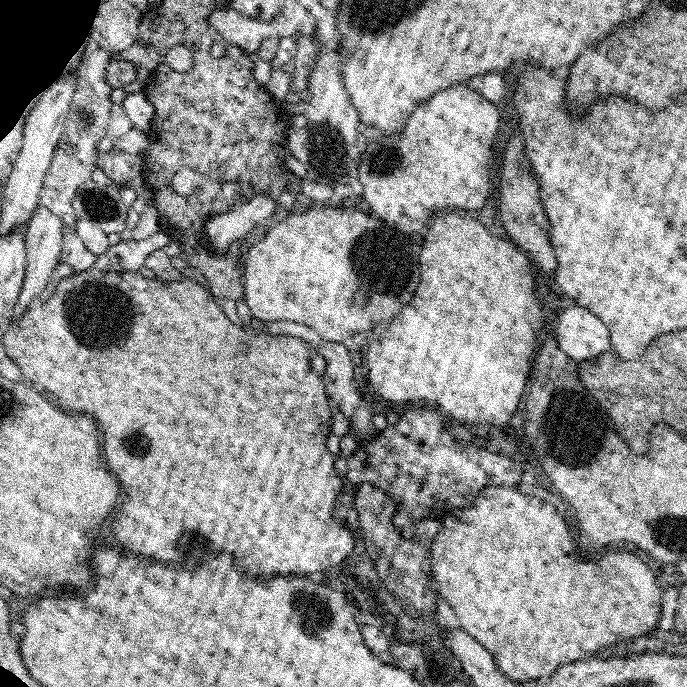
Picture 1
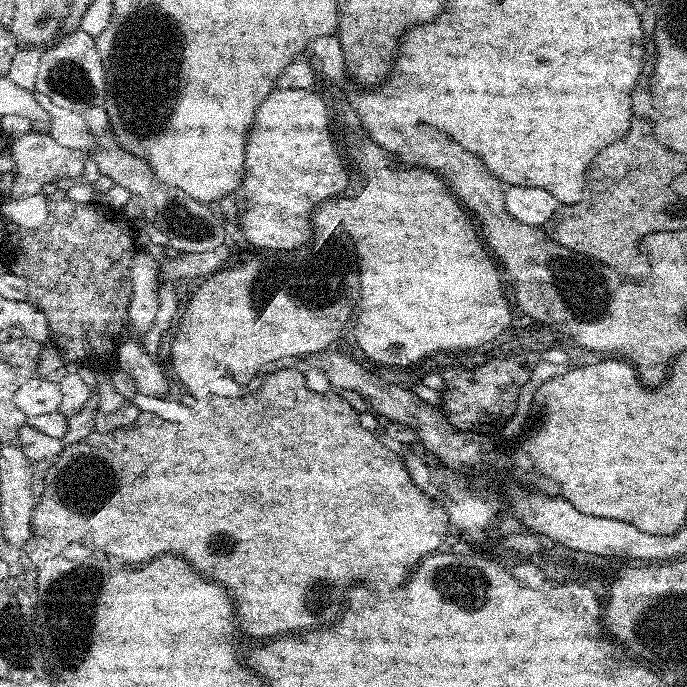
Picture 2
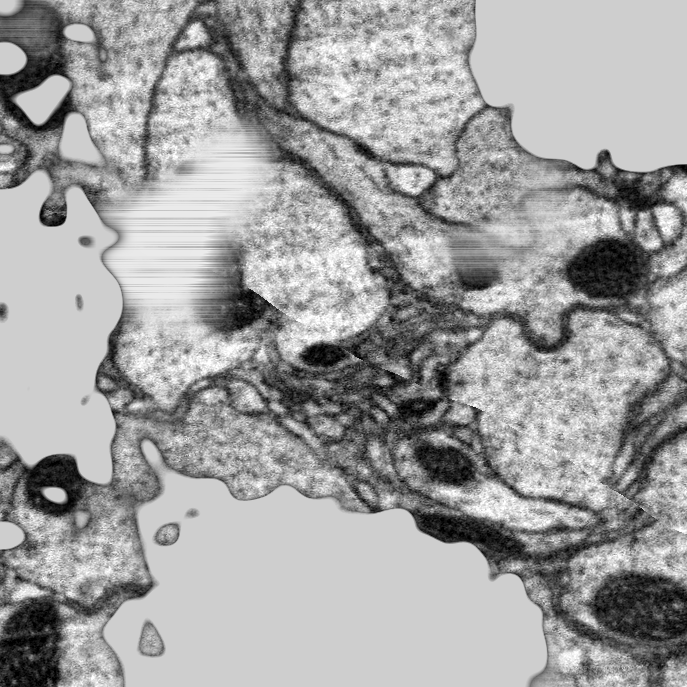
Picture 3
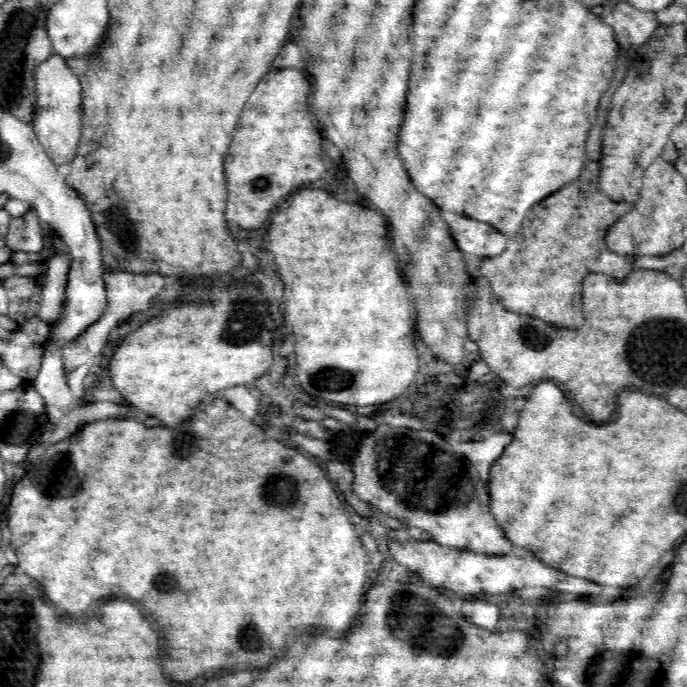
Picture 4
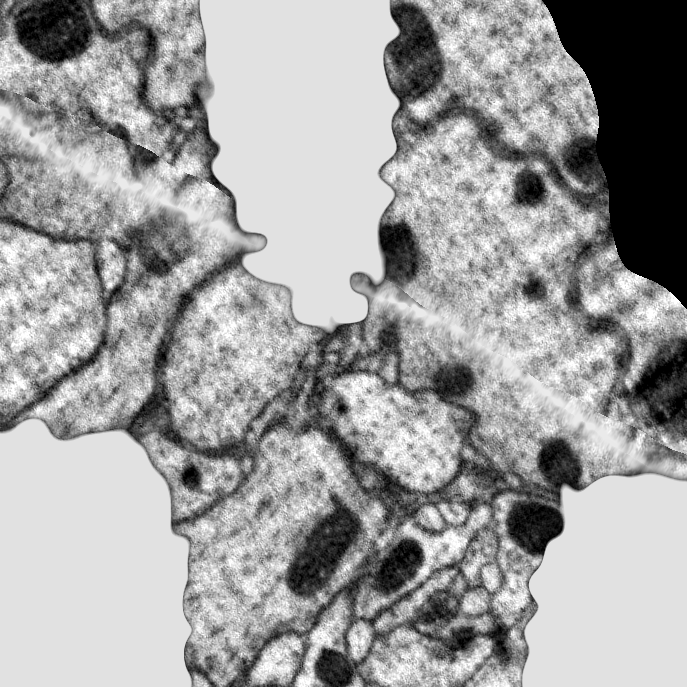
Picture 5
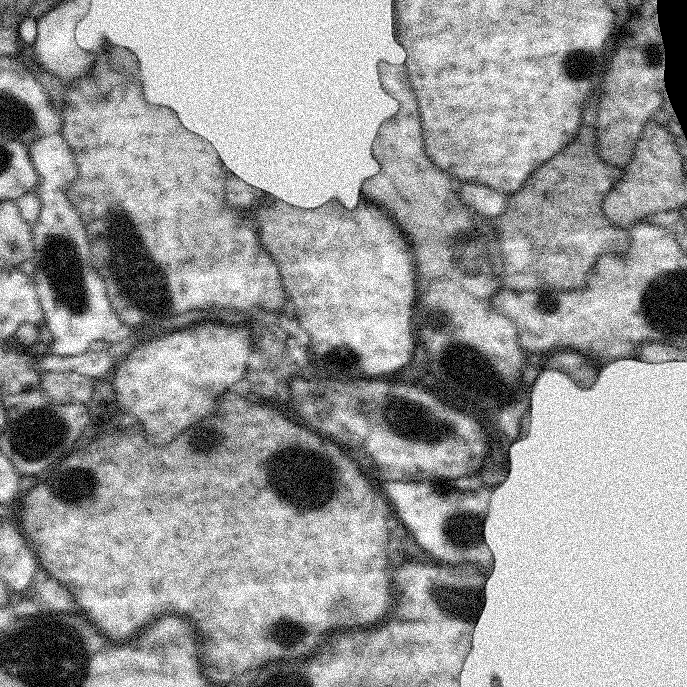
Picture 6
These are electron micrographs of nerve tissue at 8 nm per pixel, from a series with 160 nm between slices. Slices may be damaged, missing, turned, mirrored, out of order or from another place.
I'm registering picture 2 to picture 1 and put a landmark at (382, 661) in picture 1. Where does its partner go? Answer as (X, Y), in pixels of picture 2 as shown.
(543, 581)

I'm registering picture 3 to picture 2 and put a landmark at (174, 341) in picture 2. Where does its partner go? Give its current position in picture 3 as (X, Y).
(122, 329)

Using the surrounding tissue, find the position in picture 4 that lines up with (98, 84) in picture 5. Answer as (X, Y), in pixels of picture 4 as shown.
(590, 360)

